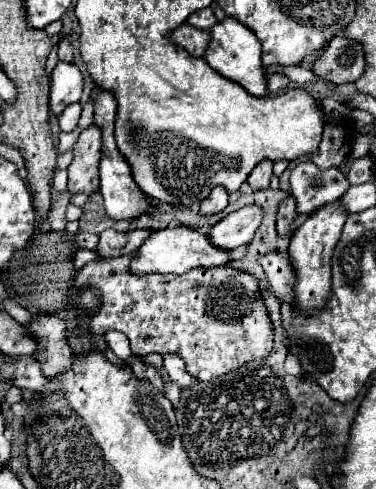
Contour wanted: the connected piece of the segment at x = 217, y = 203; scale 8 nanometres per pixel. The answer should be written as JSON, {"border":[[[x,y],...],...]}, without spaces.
{"border":[[[215,187],[209,195],[209,199],[205,199],[201,203],[201,209],[199,209],[199,215],[203,217],[209,217],[209,215],[215,215],[219,211],[223,211],[227,207],[227,191],[223,187]]]}

